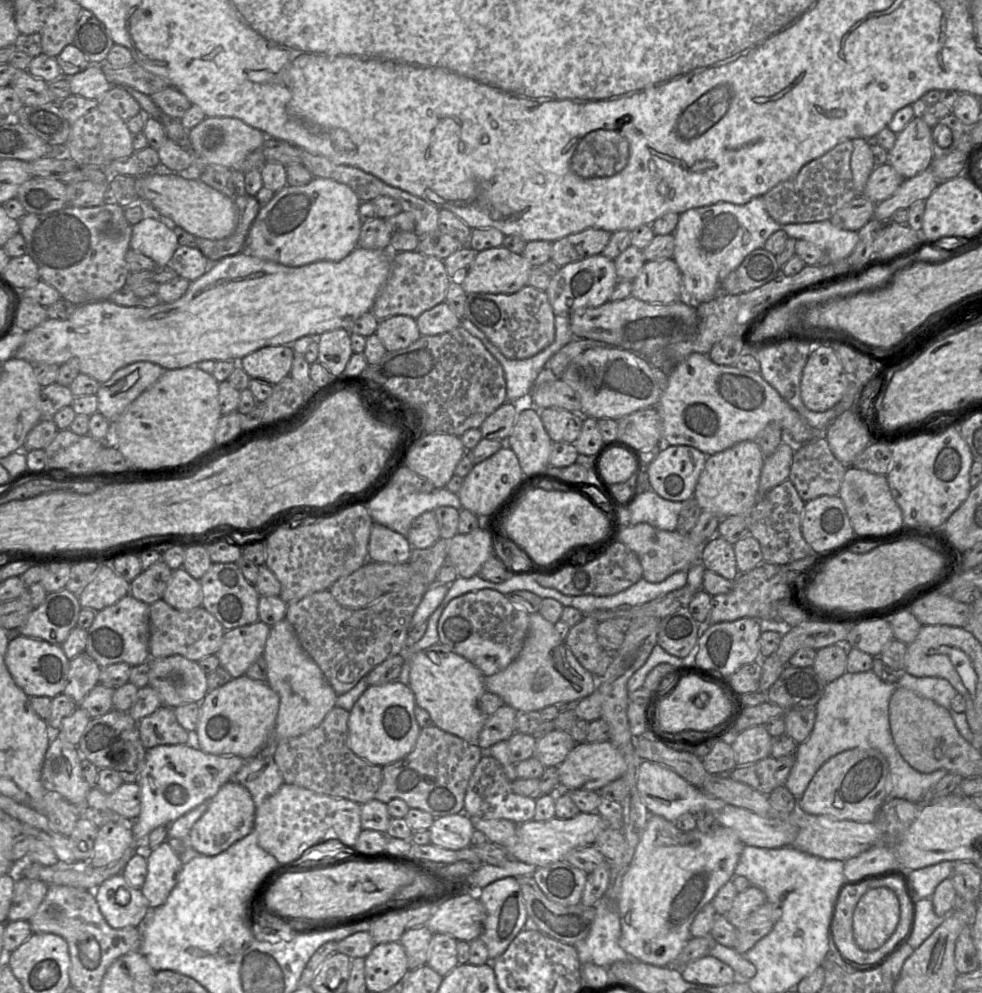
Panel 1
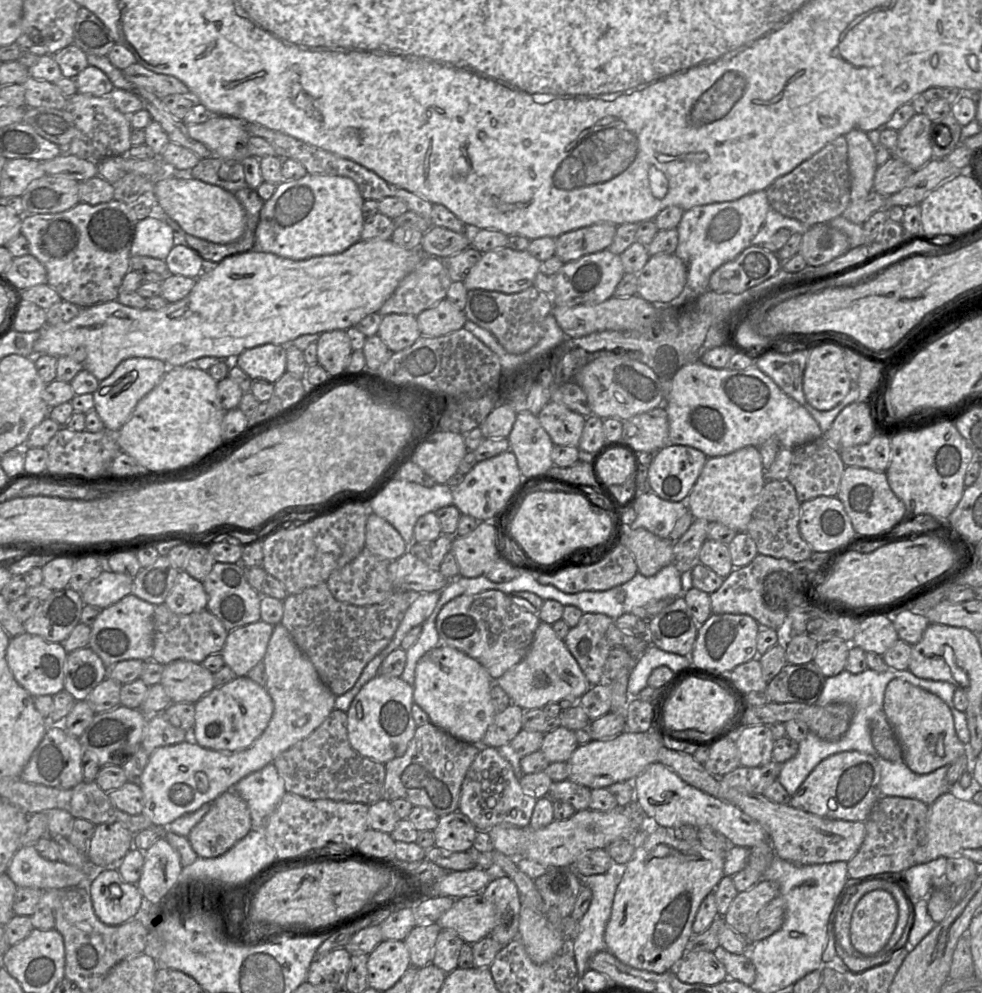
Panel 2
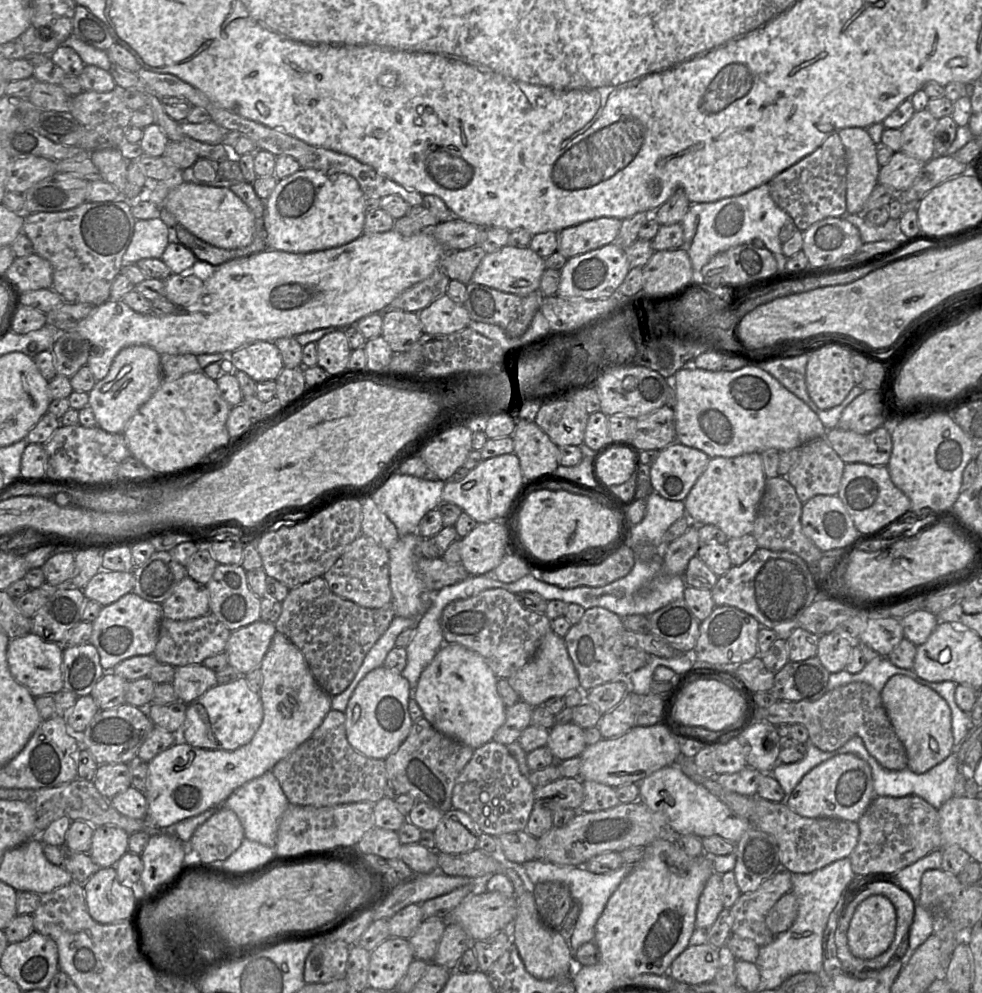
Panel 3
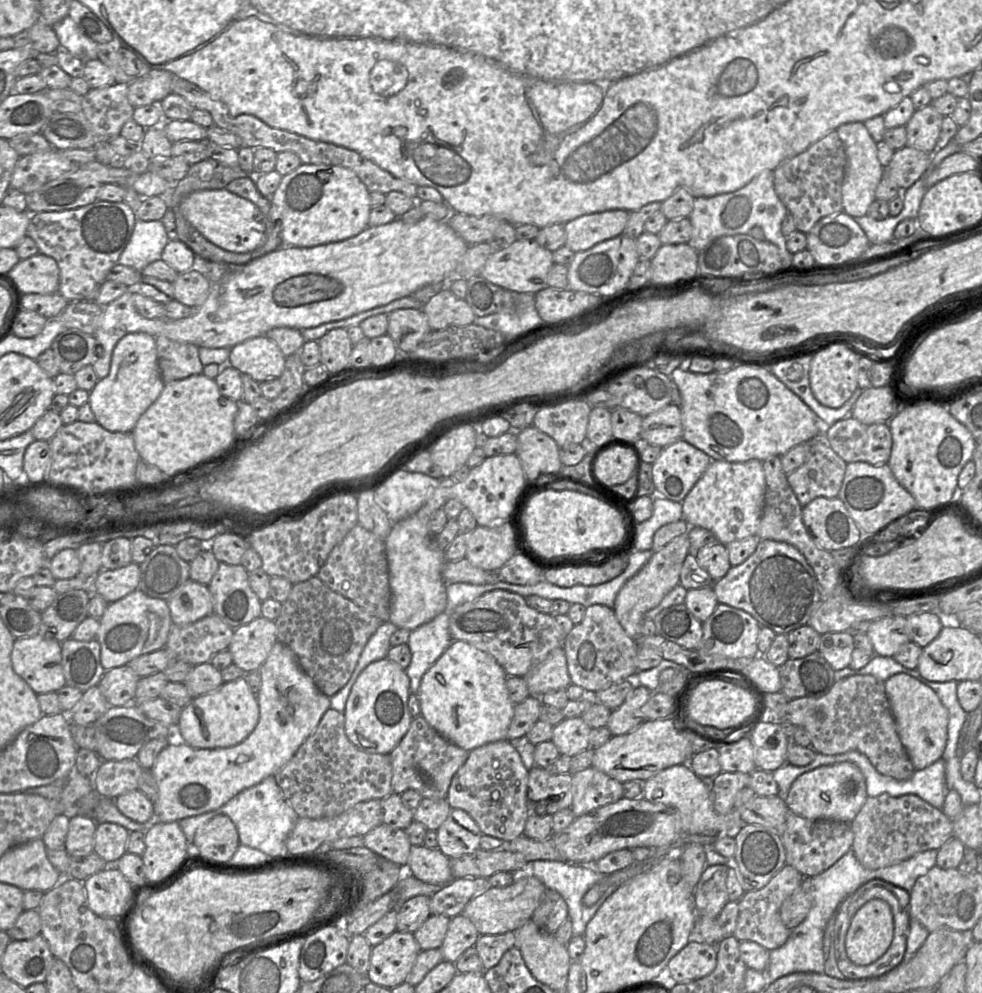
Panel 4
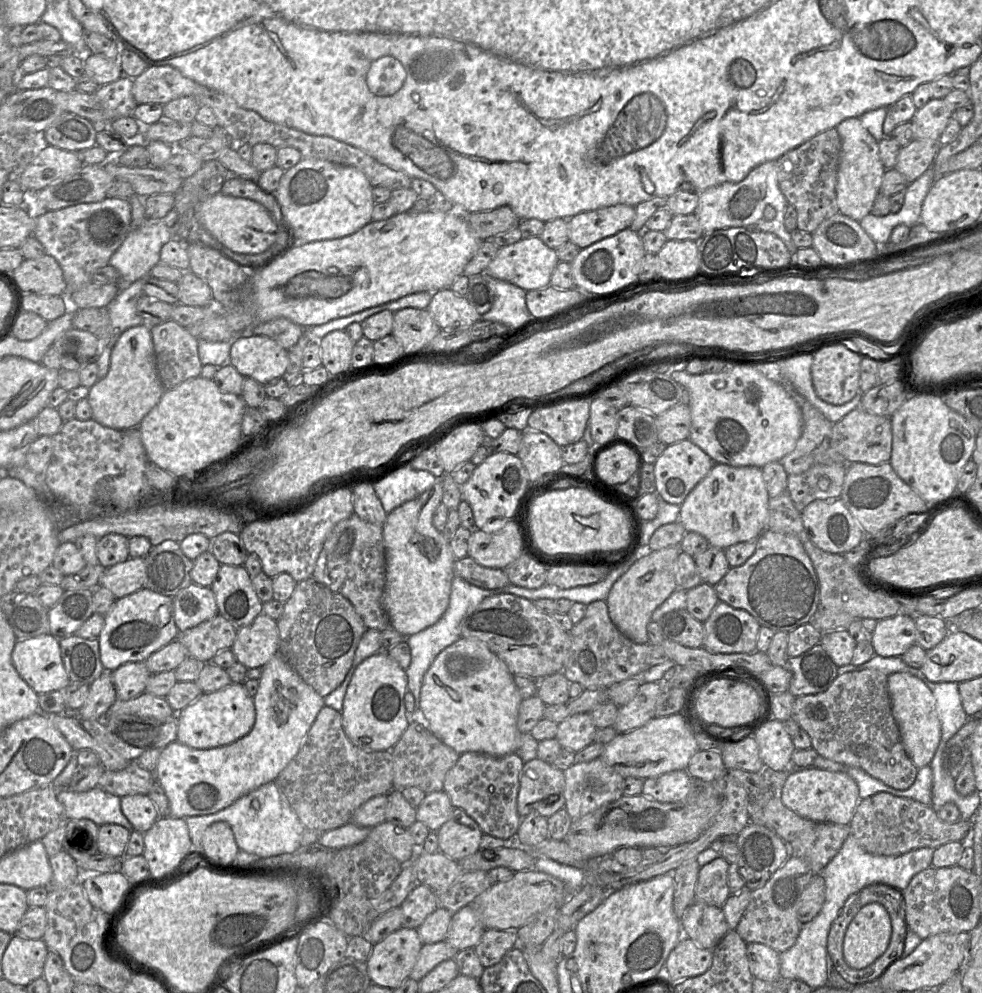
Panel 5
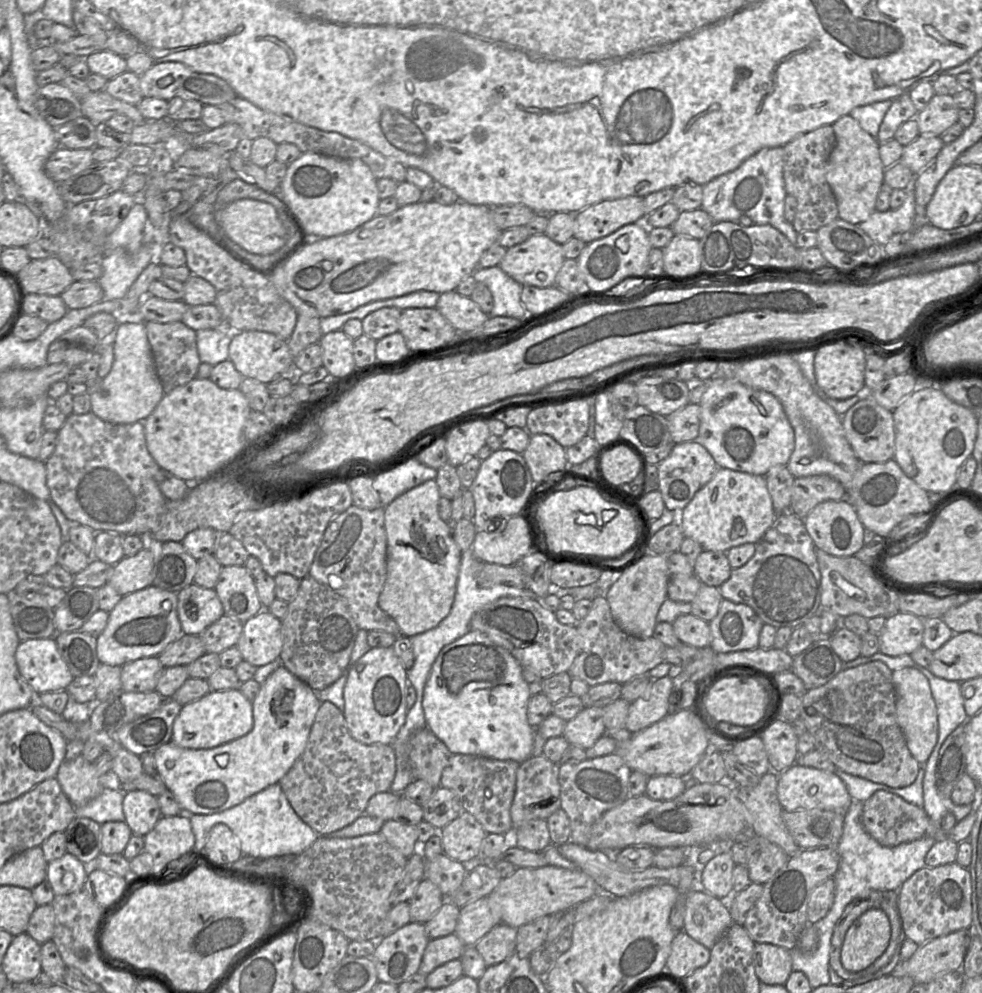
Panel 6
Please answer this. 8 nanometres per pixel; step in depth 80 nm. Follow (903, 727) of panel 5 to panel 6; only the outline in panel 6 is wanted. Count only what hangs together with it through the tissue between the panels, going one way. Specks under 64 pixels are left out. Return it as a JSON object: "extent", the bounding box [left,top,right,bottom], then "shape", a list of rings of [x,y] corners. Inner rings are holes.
{"extent":[892,667,938,764],"shape":[[[904,667],[893,671],[892,679],[896,690],[896,719],[906,739],[912,756],[925,764],[938,737],[938,718],[928,679],[920,671]]]}

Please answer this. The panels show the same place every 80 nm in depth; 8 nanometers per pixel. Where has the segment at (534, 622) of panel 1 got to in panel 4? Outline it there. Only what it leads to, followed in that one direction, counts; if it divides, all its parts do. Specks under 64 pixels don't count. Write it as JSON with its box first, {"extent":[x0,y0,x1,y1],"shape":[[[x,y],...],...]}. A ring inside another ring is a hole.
{"extent":[524,647,572,698],"shape":[[[563,647],[553,649],[546,659],[524,677],[530,696],[541,698],[548,692],[566,690],[572,683]]]}

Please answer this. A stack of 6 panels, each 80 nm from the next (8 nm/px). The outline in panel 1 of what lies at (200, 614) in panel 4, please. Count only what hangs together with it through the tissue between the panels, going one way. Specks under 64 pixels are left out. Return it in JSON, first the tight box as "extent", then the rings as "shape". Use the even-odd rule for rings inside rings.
{"extent":[162,568,203,610],"shape":[[[184,568],[173,570],[162,599],[177,610],[202,607],[203,593],[199,580]]]}

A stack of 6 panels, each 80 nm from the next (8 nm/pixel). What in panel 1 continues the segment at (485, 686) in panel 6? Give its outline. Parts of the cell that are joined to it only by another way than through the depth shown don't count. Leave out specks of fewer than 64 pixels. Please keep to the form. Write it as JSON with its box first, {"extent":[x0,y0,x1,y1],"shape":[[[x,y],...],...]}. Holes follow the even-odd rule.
{"extent":[409,643,488,744],"shape":[[[441,643],[411,653],[410,664],[409,687],[415,696],[415,704],[429,713],[433,724],[439,729],[471,744],[477,744],[488,717],[479,709],[479,701],[486,692],[486,677],[481,671]]]}

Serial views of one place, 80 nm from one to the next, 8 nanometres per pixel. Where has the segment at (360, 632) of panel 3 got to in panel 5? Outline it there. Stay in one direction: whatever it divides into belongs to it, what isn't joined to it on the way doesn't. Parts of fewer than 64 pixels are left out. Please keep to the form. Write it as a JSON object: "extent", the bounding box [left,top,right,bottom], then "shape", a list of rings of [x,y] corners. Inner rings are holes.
{"extent":[277,577,368,698],"shape":[[[312,577],[298,582],[284,610],[277,620],[279,654],[297,674],[323,698],[335,690],[345,679],[361,637],[368,629],[351,602],[337,592],[317,582]]]}

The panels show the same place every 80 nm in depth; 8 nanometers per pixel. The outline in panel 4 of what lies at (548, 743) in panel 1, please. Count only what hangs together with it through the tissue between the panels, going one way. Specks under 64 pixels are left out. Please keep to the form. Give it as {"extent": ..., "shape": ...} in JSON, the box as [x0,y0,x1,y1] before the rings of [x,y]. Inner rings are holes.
{"extent":[552,717,591,757],"shape":[[[581,717],[568,718],[553,728],[552,742],[560,755],[573,757],[590,748],[591,727]]]}

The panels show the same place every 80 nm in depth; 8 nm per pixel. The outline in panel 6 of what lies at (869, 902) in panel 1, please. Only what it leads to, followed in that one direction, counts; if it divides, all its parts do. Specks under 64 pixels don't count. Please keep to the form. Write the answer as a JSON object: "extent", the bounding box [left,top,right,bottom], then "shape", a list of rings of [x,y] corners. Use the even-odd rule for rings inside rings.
{"extent":[841,908,890,972],"shape":[[[872,908],[859,916],[847,930],[841,948],[841,964],[849,972],[869,967],[886,950],[890,923],[881,909]]]}

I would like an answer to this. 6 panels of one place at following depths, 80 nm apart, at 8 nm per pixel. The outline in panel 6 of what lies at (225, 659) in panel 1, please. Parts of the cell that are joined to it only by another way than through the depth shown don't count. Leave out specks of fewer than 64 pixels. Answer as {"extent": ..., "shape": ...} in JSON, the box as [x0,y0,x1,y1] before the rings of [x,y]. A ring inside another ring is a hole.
{"extent":[236,609,283,667],"shape":[[[263,609],[244,622],[236,647],[243,660],[255,667],[267,665],[280,658],[283,647],[281,620]]]}

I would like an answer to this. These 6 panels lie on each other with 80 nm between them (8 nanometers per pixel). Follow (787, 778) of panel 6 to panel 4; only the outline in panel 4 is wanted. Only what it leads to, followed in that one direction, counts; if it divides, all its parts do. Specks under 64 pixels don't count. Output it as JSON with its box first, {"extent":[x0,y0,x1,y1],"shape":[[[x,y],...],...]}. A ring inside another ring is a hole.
{"extent":[785,762,868,824],"shape":[[[849,762],[821,766],[800,775],[791,785],[785,804],[794,814],[810,820],[830,820],[850,824],[868,798],[865,778]]]}

